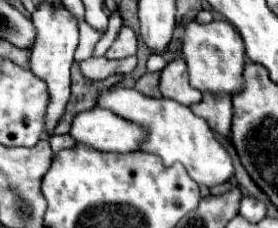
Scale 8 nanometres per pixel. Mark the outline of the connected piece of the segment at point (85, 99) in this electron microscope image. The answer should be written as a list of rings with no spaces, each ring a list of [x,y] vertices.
[[[73,62],[73,68],[71,68],[71,100],[69,100],[67,110],[65,110],[57,130],[53,134],[67,134],[73,118],[83,110],[93,108],[93,94],[97,94],[97,90],[103,90],[105,86],[115,86],[117,82],[121,82],[121,78],[123,78],[121,74],[113,74],[105,80],[93,82],[81,74],[79,62]]]

